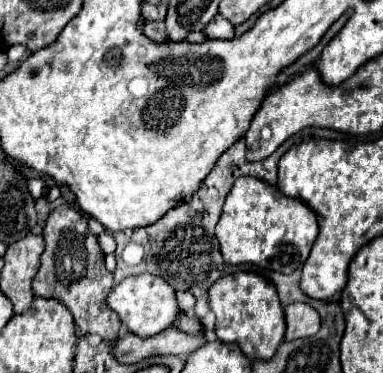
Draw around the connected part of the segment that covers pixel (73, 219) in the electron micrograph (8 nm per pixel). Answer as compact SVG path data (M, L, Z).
M69 203L55 207L43 229L43 239L45 251L41 255L41 267L33 279L33 293L63 303L71 311L81 333L97 333L105 343L115 341L121 321L107 305L107 291L113 287L113 273L107 271L97 235L89 231L83 215Z

